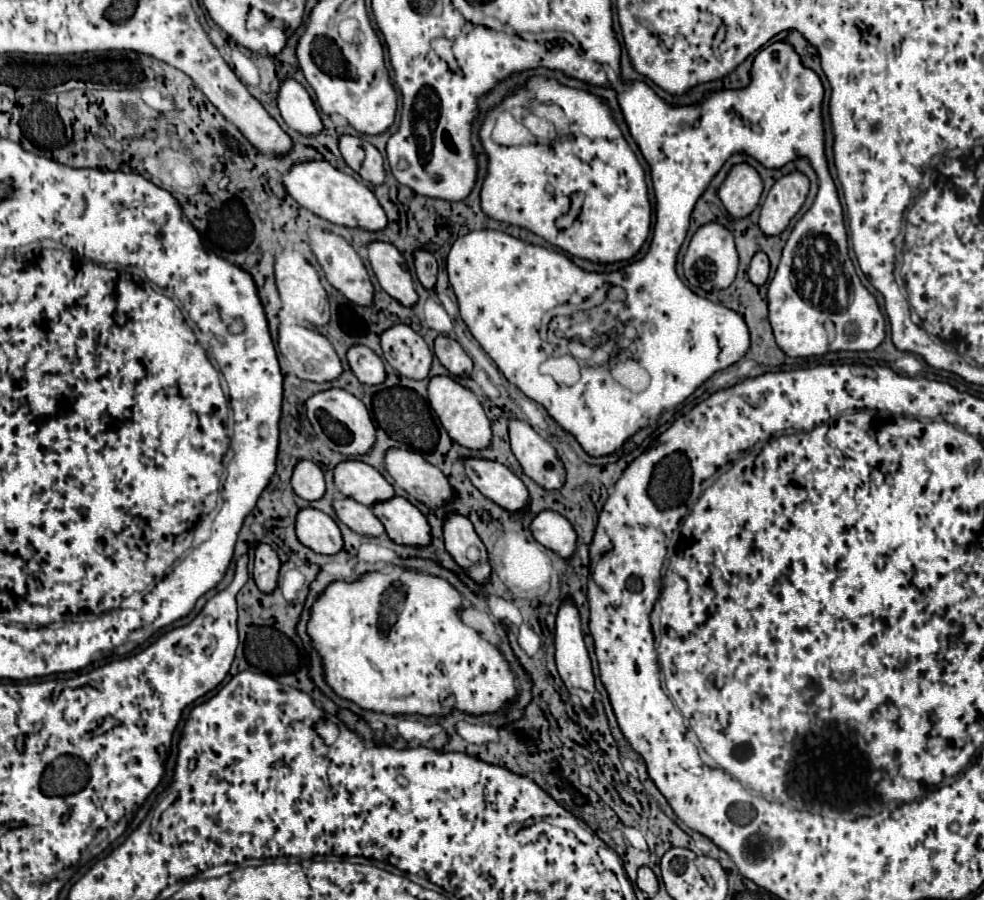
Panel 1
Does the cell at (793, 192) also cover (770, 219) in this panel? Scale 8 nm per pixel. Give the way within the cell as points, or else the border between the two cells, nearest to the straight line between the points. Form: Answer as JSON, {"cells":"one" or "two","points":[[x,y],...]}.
{"cells":"one","points":[[782,203]]}

